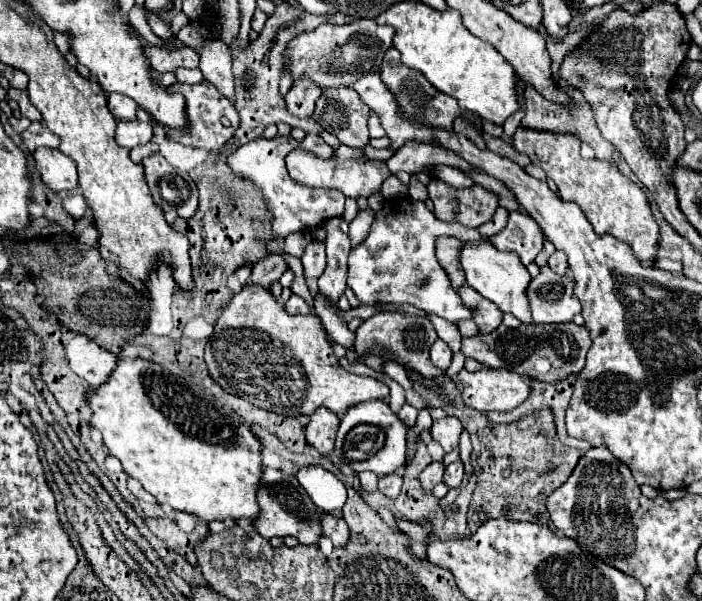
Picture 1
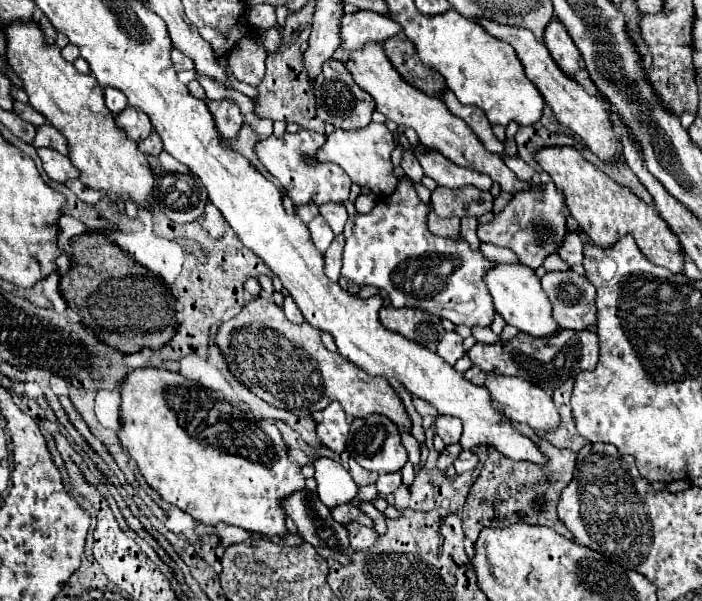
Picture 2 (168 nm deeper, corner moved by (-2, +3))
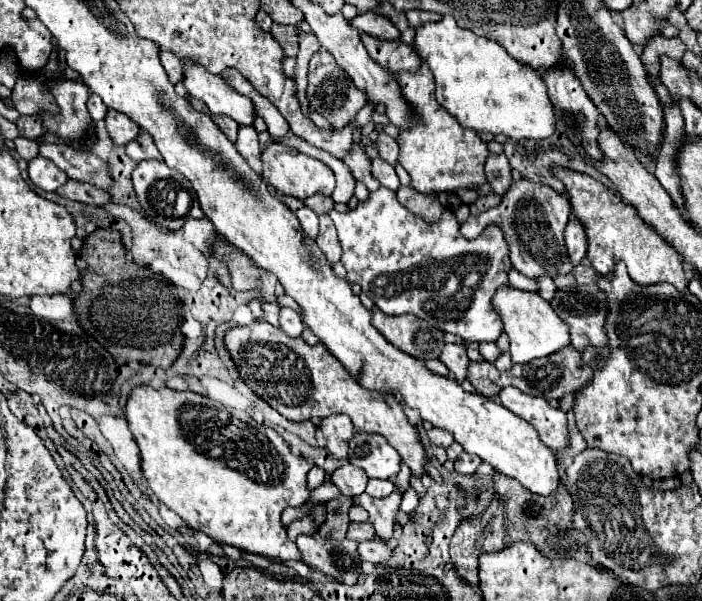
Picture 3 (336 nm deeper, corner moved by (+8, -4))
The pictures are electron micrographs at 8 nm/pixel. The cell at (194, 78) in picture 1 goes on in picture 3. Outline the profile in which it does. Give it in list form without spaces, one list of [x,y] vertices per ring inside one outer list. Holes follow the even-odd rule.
[[[240,127],[238,129],[238,139],[236,139],[236,149],[240,155],[250,163],[254,171],[262,171],[262,161],[260,161],[260,143],[258,143],[258,133],[254,127]]]

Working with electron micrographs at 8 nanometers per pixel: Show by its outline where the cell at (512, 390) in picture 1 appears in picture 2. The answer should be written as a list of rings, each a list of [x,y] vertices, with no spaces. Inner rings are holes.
[[[486,374],[484,388],[492,394],[492,406],[496,406],[496,410],[504,410],[504,414],[508,414],[508,418],[512,418],[514,422],[524,422],[536,430],[550,430],[560,424],[560,416],[552,398],[542,388],[532,386],[532,382],[524,378]]]

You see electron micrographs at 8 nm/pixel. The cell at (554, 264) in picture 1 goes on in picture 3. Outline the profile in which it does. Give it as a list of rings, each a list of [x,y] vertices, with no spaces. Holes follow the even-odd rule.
[[[570,217],[570,221],[568,221],[564,237],[566,237],[570,261],[574,265],[580,265],[582,257],[586,255],[586,233],[582,233],[582,225],[578,225],[578,221],[574,221],[574,217]]]

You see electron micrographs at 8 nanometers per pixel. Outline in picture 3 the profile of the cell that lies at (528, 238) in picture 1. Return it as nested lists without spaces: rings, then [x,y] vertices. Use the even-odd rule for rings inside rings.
[[[528,179],[514,181],[510,185],[510,191],[502,195],[502,203],[498,207],[492,207],[484,213],[470,215],[462,223],[462,235],[466,239],[478,237],[478,233],[484,231],[486,225],[496,223],[510,247],[510,259],[514,269],[518,269],[526,277],[556,277],[572,273],[574,263],[568,259],[566,245],[564,245],[564,227],[570,217],[570,201],[564,193],[556,193],[552,187],[534,183]]]

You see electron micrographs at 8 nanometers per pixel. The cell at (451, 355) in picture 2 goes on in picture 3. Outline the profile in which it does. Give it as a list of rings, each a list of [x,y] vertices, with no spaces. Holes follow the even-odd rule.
[[[444,345],[444,351],[440,355],[440,361],[450,369],[450,373],[456,377],[458,383],[466,379],[466,371],[470,365],[470,359],[466,355],[466,347],[462,345]]]

